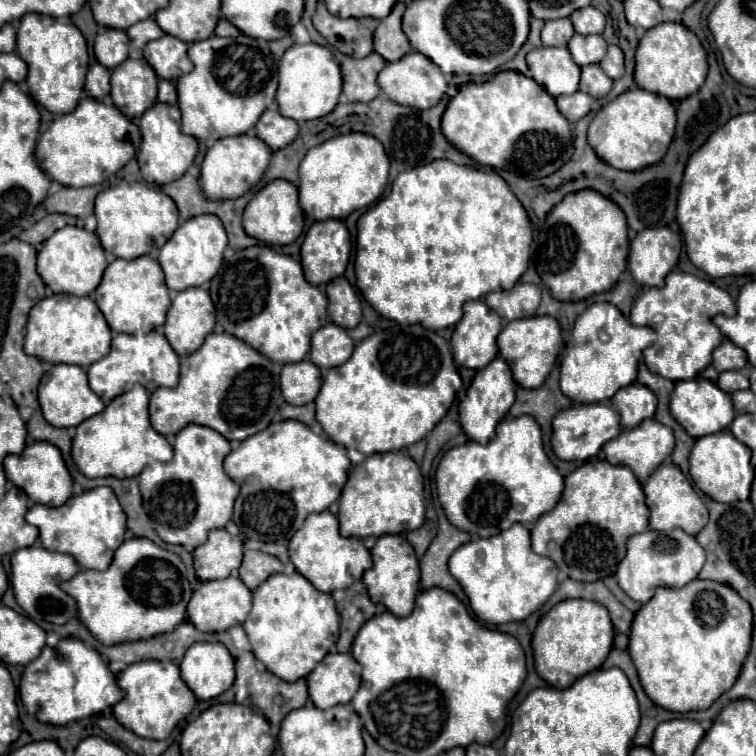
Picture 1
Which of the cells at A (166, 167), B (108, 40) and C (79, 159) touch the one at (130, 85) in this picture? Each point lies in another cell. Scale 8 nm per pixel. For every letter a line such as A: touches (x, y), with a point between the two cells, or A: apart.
A: touches (146, 109)
B: touches (121, 62)
C: touches (121, 111)

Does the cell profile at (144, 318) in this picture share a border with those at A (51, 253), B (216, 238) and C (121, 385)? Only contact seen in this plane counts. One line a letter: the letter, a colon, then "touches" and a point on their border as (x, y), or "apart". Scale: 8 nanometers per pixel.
A: touches (102, 278)
B: touches (163, 275)
C: touches (136, 334)

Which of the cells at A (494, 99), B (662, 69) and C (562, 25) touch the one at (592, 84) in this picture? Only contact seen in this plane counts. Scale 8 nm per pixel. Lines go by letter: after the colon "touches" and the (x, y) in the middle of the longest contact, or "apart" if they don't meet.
A: apart
B: apart
C: apart

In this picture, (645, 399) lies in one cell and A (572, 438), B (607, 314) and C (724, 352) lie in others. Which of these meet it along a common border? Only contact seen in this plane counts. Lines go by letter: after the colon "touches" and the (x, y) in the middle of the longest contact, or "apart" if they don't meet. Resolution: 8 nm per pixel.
A: touches (616, 412)
B: touches (621, 388)
C: apart

